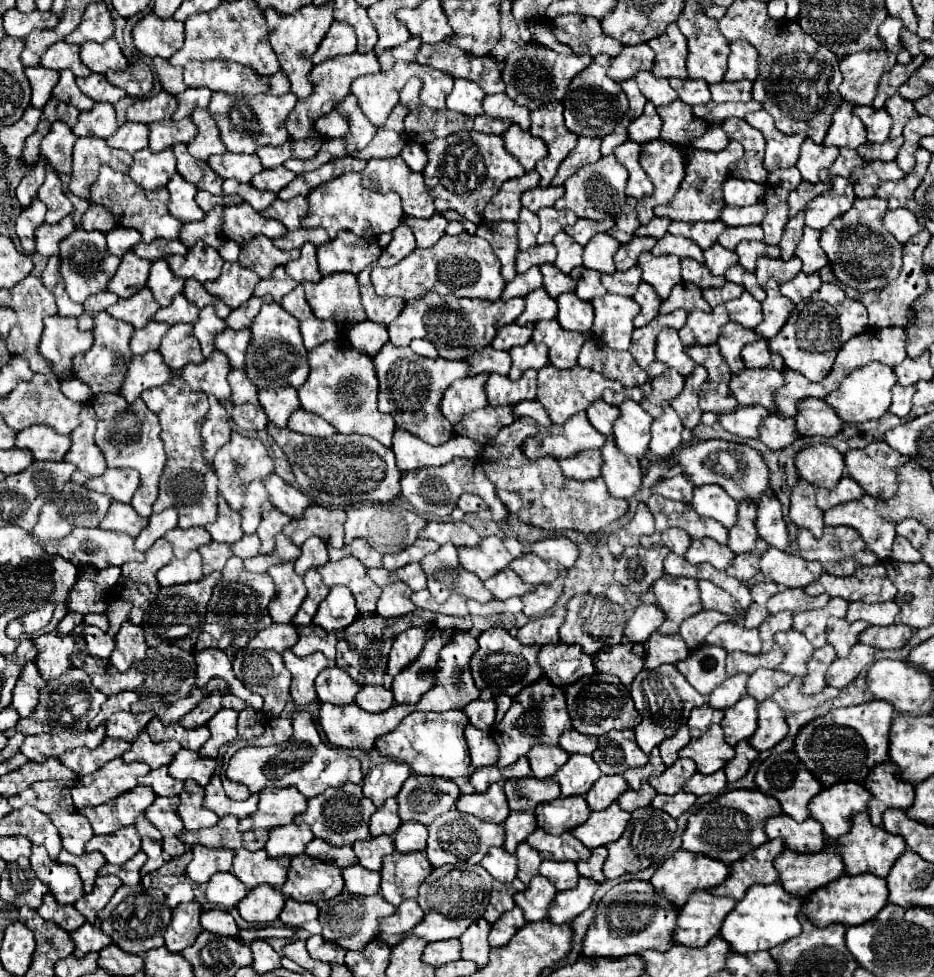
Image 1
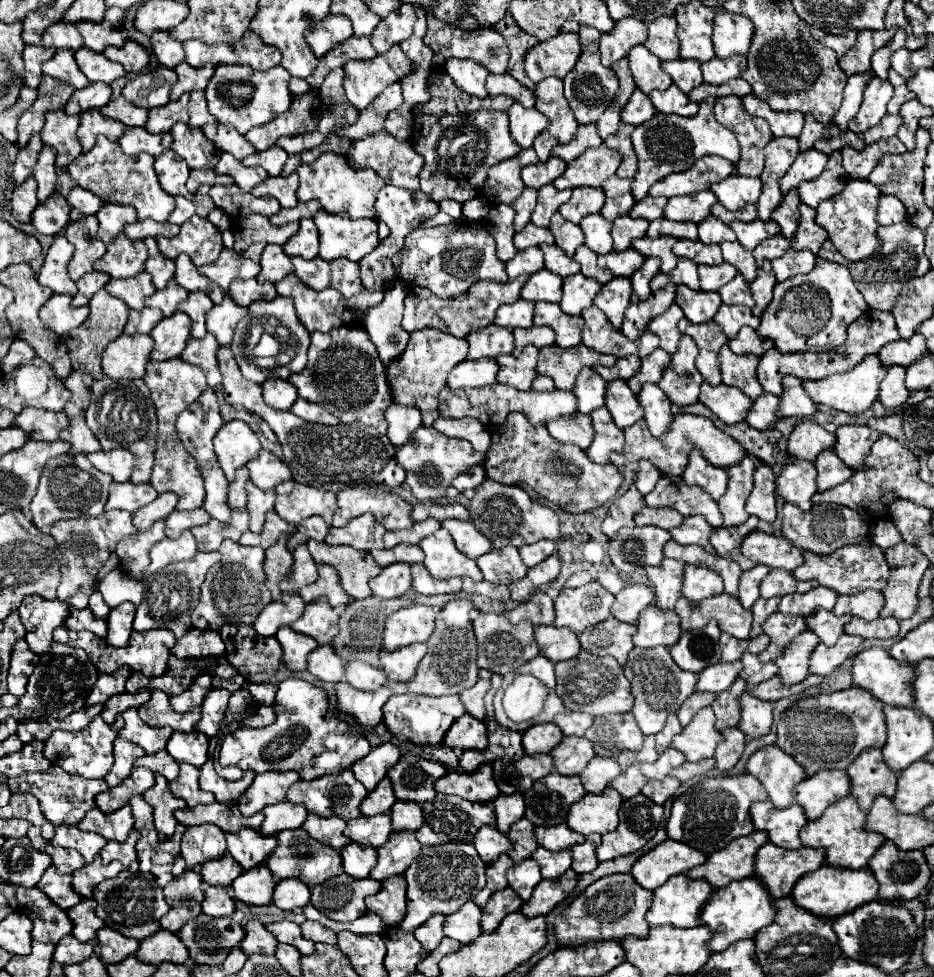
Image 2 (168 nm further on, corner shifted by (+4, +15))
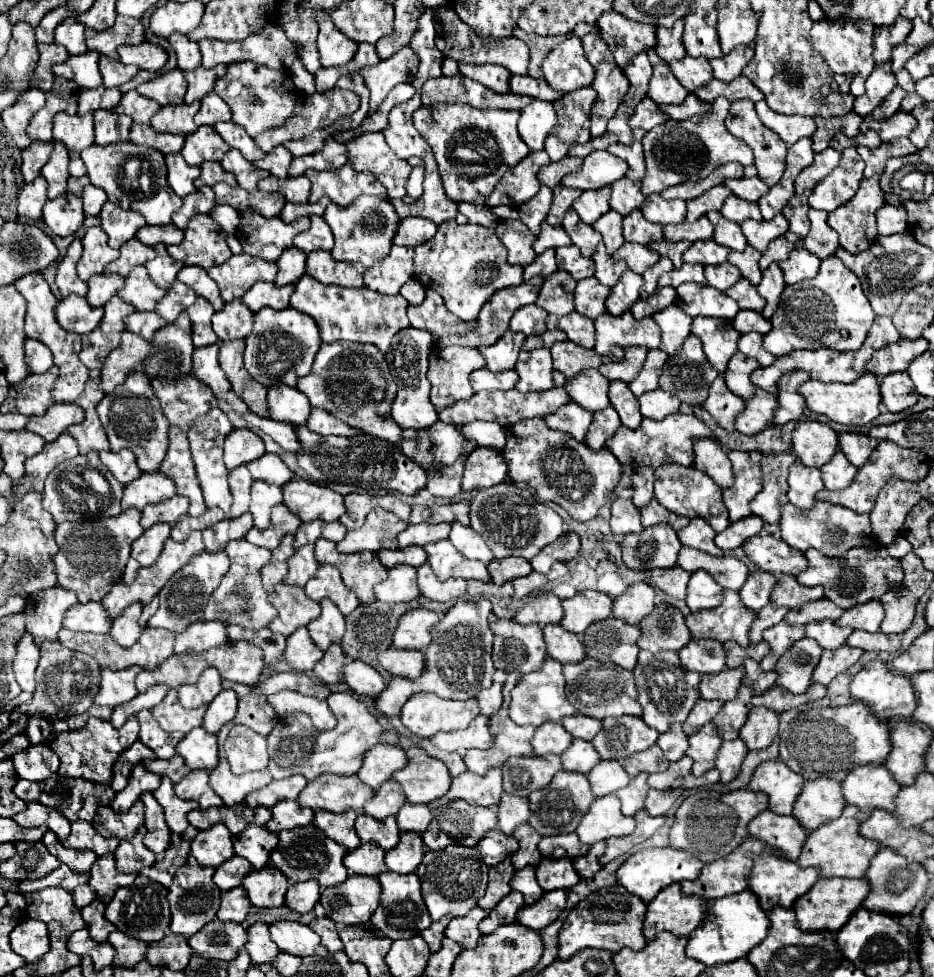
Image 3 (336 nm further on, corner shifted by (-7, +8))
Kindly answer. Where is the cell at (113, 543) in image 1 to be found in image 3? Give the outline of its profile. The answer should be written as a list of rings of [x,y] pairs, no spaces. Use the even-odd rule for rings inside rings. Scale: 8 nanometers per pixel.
[[[127,509],[121,515],[109,519],[57,525],[55,541],[59,545],[59,553],[53,557],[53,561],[61,587],[67,591],[75,591],[79,603],[101,601],[103,595],[107,595],[107,591],[111,591],[111,587],[119,583],[131,553],[131,543],[143,533],[139,519],[139,511]]]

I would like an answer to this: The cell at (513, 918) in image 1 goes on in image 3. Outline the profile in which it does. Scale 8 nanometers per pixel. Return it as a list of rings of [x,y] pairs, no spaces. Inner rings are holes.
[[[511,891],[507,897],[503,897],[495,909],[489,911],[489,915],[479,923],[481,933],[489,935],[493,933],[497,927],[507,925],[507,923],[515,923],[517,921],[517,913],[525,907],[523,895],[519,895],[519,891]]]

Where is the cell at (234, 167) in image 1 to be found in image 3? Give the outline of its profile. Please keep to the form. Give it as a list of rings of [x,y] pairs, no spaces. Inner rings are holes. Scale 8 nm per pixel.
[[[233,121],[229,123],[217,123],[215,125],[215,131],[223,137],[223,141],[233,147],[233,149],[239,149],[241,155],[247,159],[247,161],[257,161],[257,159],[263,159],[263,151],[259,151],[259,147],[255,145],[255,141],[247,135],[247,131],[243,131],[243,127],[235,125]]]

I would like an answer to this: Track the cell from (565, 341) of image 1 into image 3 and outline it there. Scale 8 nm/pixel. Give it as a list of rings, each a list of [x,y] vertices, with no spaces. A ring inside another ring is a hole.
[[[577,311],[569,315],[549,315],[547,317],[547,329],[561,329],[569,341],[575,341],[581,347],[593,349],[595,345],[595,327],[593,321],[579,315]]]

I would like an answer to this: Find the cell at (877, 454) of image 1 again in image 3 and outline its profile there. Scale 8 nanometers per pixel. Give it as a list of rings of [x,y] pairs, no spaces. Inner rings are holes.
[[[841,433],[839,435],[839,447],[843,451],[843,455],[855,465],[855,467],[861,467],[871,451],[877,447],[877,439],[869,437],[869,435],[863,435],[863,433]]]

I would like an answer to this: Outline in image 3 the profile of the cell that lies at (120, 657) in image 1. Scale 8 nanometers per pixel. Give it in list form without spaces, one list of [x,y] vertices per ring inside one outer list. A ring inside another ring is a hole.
[[[133,603],[129,605],[123,615],[113,619],[113,627],[111,627],[111,637],[121,645],[121,647],[131,647],[139,635],[141,635],[141,625],[139,625],[139,617],[141,617],[141,603]]]

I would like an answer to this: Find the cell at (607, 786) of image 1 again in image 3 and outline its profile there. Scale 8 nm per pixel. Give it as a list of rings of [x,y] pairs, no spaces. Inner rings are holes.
[[[599,761],[595,769],[587,775],[591,781],[591,789],[595,797],[605,797],[609,793],[615,793],[621,787],[627,787],[631,781],[629,773],[623,769],[617,761]]]

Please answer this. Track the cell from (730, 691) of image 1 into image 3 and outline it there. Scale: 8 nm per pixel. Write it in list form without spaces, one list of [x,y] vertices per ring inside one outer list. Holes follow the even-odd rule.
[[[739,667],[739,669],[721,671],[719,675],[701,677],[701,685],[699,685],[701,699],[719,699],[719,701],[735,699],[737,689],[741,687],[743,675],[745,675],[745,671],[743,671],[743,667]]]

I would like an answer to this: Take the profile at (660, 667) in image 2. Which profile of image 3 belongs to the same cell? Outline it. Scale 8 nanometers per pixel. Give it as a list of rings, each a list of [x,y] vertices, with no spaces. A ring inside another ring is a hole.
[[[639,651],[639,661],[635,667],[635,685],[639,691],[639,703],[643,707],[643,721],[659,733],[667,733],[675,721],[683,723],[691,711],[691,707],[699,699],[699,681],[701,675],[687,671],[681,663],[677,653],[673,651]]]

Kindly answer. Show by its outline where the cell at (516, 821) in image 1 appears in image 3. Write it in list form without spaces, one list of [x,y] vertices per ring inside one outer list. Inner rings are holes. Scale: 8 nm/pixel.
[[[503,793],[501,801],[499,801],[499,809],[497,809],[497,817],[499,817],[499,829],[505,835],[513,835],[513,831],[521,825],[527,823],[531,817],[531,809],[527,799],[517,797],[517,795],[507,795]]]

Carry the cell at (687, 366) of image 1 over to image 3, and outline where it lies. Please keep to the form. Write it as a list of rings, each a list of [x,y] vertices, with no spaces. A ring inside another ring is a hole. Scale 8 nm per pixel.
[[[677,305],[667,307],[667,311],[663,311],[661,315],[655,315],[653,319],[655,319],[655,323],[659,323],[659,327],[663,331],[661,349],[667,351],[669,355],[675,355],[677,349],[683,345],[683,341],[691,335],[693,319],[687,313],[683,313],[683,309]]]

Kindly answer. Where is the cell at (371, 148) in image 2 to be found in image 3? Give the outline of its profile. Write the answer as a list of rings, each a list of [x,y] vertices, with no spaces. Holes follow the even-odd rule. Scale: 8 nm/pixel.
[[[367,133],[353,139],[347,145],[347,157],[355,171],[369,171],[387,187],[389,197],[407,197],[407,179],[411,175],[411,165],[405,159],[395,157],[387,147],[383,133]]]

